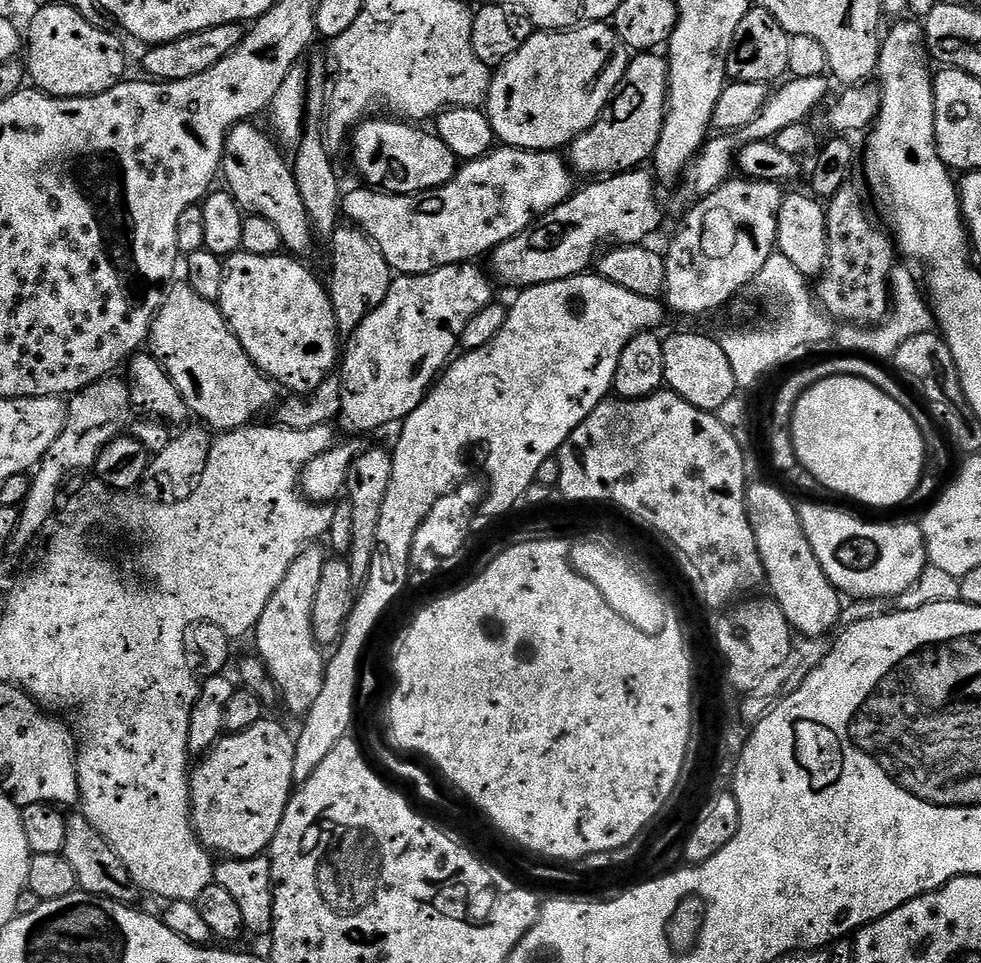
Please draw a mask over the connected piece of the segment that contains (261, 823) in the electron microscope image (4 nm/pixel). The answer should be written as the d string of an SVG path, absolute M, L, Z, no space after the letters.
M265 718L250 726L250 730L221 736L219 742L203 757L200 763L204 764L191 769L192 827L209 853L229 860L248 860L261 855L271 845L294 791L295 753L293 733L288 733L278 721Z

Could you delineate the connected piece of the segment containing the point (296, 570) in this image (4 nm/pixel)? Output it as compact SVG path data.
M309 546L303 548L290 562L290 570L286 570L286 578L282 578L278 590L274 590L274 598L266 602L266 610L262 610L262 618L258 621L254 629L256 636L255 655L260 657L268 671L272 685L276 687L277 693L282 697L282 704L289 708L296 715L296 718L303 718L314 706L318 694L322 694L324 685L324 670L326 667L326 656L323 656L322 646L314 638L314 626L312 625L312 615L314 614L314 597L318 591L318 581L322 579L322 566L326 559L326 553L320 546Z

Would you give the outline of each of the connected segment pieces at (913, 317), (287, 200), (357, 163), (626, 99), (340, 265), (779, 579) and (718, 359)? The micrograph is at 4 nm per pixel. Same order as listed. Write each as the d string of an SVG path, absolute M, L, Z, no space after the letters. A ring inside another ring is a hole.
M897 266L892 270L890 281L890 311L882 323L875 326L844 326L839 330L840 344L845 353L863 354L880 362L888 362L895 357L898 346L918 334L933 331L934 313L931 303L922 287L922 280L908 268Z
M255 123L235 124L224 139L222 180L237 204L249 216L267 218L278 230L284 248L289 253L308 252L312 248L314 231L295 181L293 165L280 153L281 145L269 133L255 128Z
M396 118L388 119L392 120L365 119L350 136L352 164L367 187L381 192L391 192L393 196L412 196L415 192L429 192L435 188L441 188L442 185L454 179L458 171L456 155L450 150L450 146L446 146L446 142L442 142L442 138L436 135L435 131L423 132L420 129L423 127L415 123L401 122Z
M655 51L641 52L633 55L620 85L608 99L602 114L579 138L573 140L566 148L566 159L575 175L584 178L607 178L622 172L631 172L647 165L658 146L662 134L664 114L668 106L668 61Z
M339 225L330 237L330 243L332 278L328 280L329 296L337 331L349 336L385 300L394 276L380 248L355 225Z
M752 484L746 488L746 506L748 507L748 517L750 526L754 530L754 542L758 546L758 554L762 558L764 567L764 578L766 588L769 588L771 599L781 608L786 616L793 633L804 638L817 638L824 636L840 620L840 600L841 593L826 578L826 570L814 558L814 550L810 550L810 542L802 530L800 513L797 505L792 505L792 500L780 488L775 488L772 484Z
M676 332L673 336L665 335L662 346L662 366L664 367L664 382L671 391L677 392L690 406L698 406L704 412L716 414L727 399L737 395L734 370L730 366L730 358L726 358L726 350L722 350L720 340L711 340L700 332Z

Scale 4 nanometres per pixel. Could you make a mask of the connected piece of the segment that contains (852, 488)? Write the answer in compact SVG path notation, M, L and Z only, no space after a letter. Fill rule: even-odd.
M827 376L825 380L817 380L814 386L810 386L805 392L802 392L796 400L796 405L792 411L792 441L794 450L798 454L798 462L801 469L806 473L809 472L818 483L824 488L829 488L832 492L837 492L840 496L845 496L848 500L857 500L860 504L869 504L872 508L896 508L899 504L908 504L911 501L914 490L918 482L925 475L924 465L928 458L928 449L924 447L922 430L918 422L890 394L878 390L868 380L863 380L857 376Z

